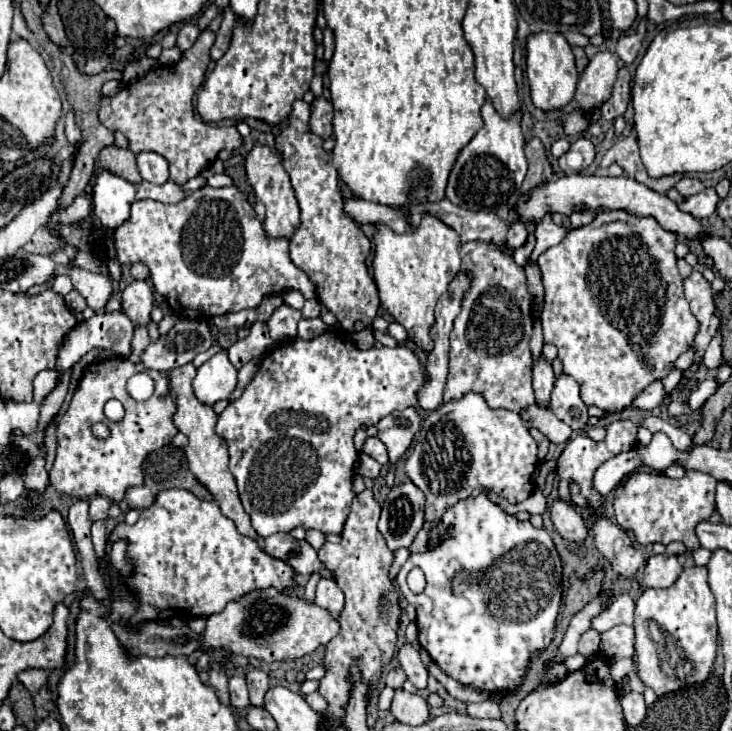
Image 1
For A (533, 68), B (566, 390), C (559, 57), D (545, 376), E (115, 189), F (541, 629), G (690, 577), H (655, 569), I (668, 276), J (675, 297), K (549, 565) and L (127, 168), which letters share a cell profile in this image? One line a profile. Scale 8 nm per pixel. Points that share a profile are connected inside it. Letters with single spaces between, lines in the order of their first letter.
A C
B
D
E
F K
G
H
I J
L

